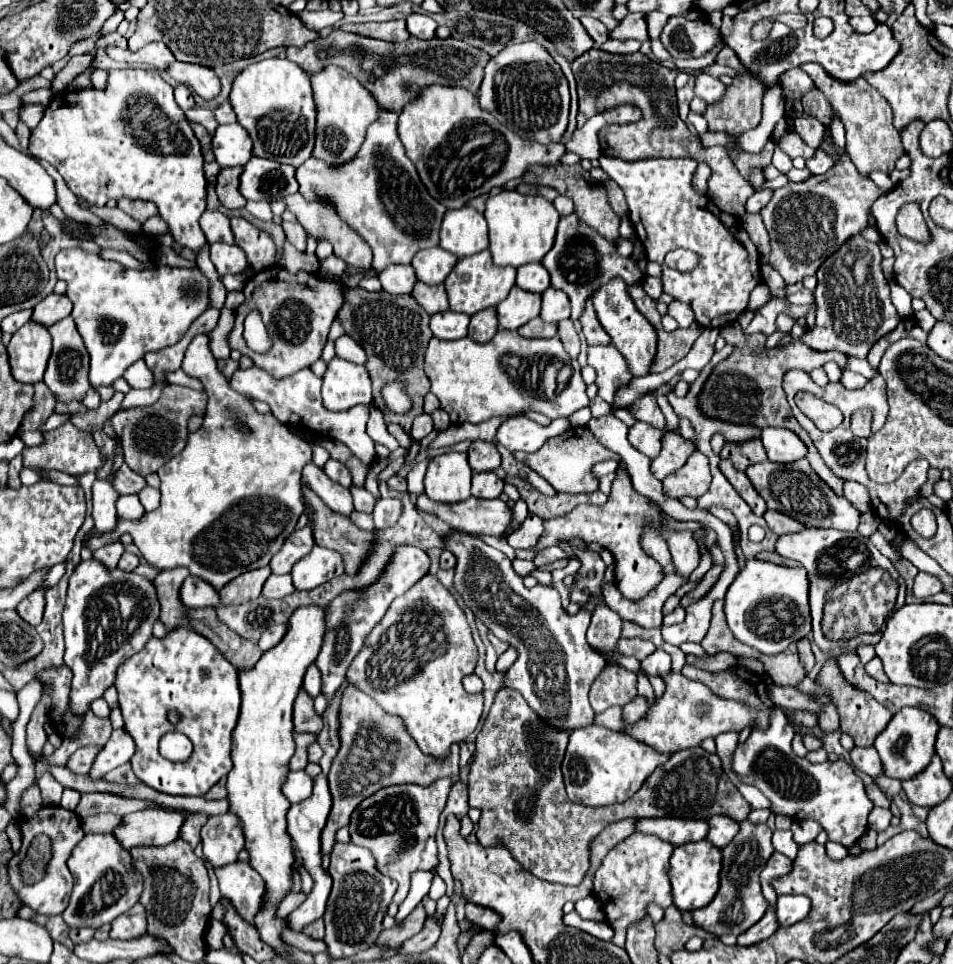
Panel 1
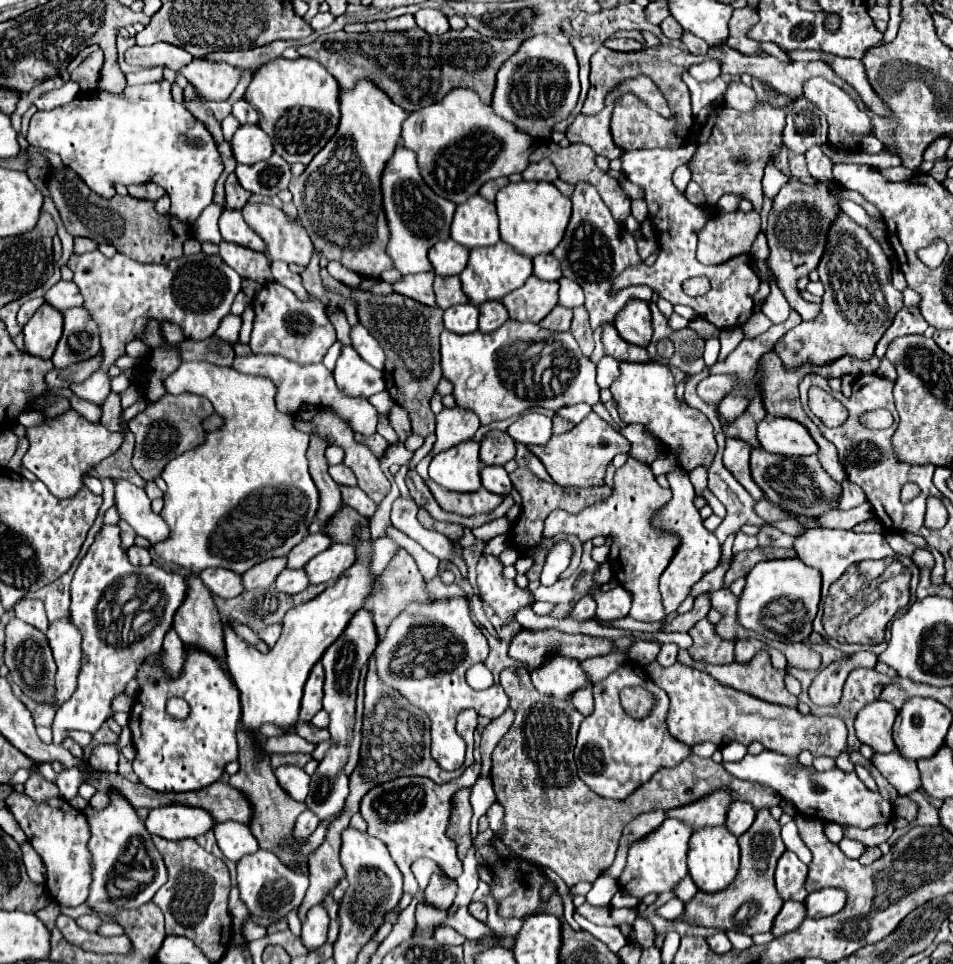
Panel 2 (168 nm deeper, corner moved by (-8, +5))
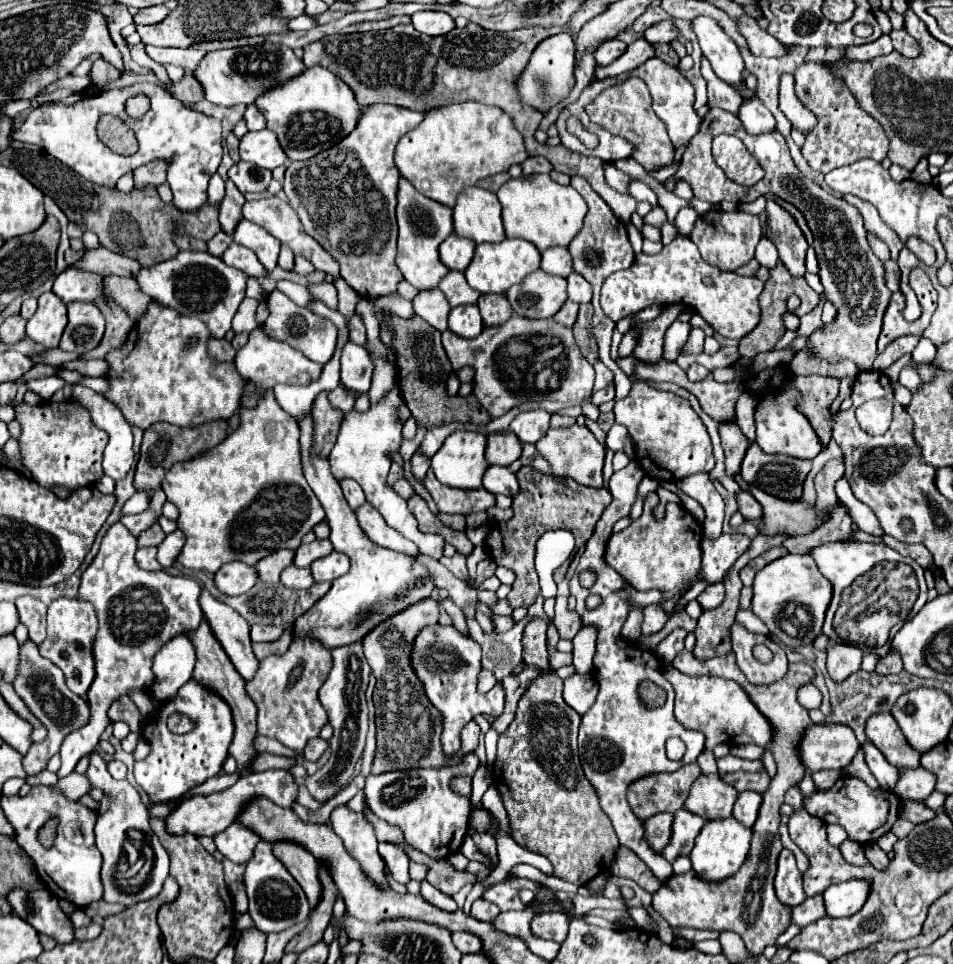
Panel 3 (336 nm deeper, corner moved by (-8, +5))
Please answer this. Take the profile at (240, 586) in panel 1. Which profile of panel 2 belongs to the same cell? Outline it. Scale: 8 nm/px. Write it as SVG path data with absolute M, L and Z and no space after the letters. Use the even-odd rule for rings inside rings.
M271 558L253 566L249 572L243 574L245 590L269 588L275 582L275 578L285 570L285 564L287 564L287 558Z

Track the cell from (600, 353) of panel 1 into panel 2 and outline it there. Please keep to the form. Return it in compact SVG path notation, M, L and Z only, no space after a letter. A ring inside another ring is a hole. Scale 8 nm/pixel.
M621 362L621 380L611 388L613 400L617 402L619 418L625 424L643 424L645 432L659 440L669 454L677 456L683 472L691 472L699 466L709 468L717 452L717 442L711 422L695 408L677 400L675 382L669 366L653 364L625 364Z

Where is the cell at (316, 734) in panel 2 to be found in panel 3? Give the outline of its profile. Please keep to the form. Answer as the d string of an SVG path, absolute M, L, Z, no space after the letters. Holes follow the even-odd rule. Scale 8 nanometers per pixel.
M317 738L317 740L309 740L309 744L305 746L305 752L303 752L303 756L307 758L307 760L317 760L325 750L327 750L327 742L323 740L323 738Z

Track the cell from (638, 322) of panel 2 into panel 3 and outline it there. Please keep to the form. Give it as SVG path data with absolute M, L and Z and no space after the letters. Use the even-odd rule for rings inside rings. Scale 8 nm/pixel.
M681 304L667 306L663 314L649 322L635 322L631 326L633 332L637 332L637 348L633 350L633 356L641 362L657 362L663 356L663 336L665 330L671 326L671 322L685 310Z

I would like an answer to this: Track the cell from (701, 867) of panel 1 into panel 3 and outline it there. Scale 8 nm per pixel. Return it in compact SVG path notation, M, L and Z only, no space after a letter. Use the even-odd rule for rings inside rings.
M733 816L725 818L725 820L707 822L703 826L703 830L699 832L699 836L695 838L695 846L689 856L695 874L707 882L721 882L721 880L733 876L747 858L749 840L751 840L751 830L745 828L743 824L739 824Z

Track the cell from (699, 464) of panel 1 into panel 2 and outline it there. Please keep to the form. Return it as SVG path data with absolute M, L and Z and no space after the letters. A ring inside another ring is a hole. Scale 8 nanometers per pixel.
M629 456L627 464L615 472L613 494L607 500L601 500L579 514L569 514L561 510L553 510L545 520L545 538L553 534L575 534L581 542L591 540L595 536L613 538L609 562L615 572L615 578L623 588L633 594L633 606L629 616L641 622L659 622L665 619L665 612L659 592L659 576L675 556L679 548L679 538L673 532L665 532L653 526L653 516L659 508L663 508L671 500L671 490L661 488L651 472L651 468L643 462L637 462Z

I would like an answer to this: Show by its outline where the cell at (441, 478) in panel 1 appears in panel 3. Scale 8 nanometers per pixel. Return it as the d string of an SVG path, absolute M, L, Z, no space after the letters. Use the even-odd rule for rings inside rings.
M453 432L431 458L431 470L437 480L453 488L481 488L487 460L483 456L485 436L477 432Z

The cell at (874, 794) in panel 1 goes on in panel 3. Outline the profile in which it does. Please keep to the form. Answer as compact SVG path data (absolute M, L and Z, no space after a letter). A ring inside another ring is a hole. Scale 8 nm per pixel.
M859 750L859 752L855 754L853 762L851 762L845 770L847 770L847 774L849 774L849 776L855 776L855 778L863 780L867 786L871 786L871 788L879 788L879 784L877 784L875 776L871 774L871 770L867 768L867 764L865 764L865 760L863 760L863 750Z

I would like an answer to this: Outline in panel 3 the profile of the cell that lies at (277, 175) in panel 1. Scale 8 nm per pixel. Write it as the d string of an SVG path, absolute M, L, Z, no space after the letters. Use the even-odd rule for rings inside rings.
M249 162L233 164L229 170L229 178L235 182L235 186L245 192L265 192L271 182L271 170L257 168Z

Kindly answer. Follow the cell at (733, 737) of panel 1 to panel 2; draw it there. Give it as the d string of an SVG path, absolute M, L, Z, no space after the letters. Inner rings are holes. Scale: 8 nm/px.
M729 742L727 746L723 746L723 760L727 762L739 762L745 754L747 754L747 746L739 744L739 742Z

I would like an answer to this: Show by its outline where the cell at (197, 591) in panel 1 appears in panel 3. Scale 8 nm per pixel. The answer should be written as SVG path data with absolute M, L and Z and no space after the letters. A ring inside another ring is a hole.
M229 562L221 566L215 574L215 586L229 596L239 596L251 590L257 582L257 572L253 566L243 562Z

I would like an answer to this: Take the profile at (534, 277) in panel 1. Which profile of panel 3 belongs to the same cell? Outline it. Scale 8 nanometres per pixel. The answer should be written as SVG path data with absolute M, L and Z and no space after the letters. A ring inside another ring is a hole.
M549 248L541 254L541 270L547 272L547 274L553 274L553 276L561 276L561 278L567 278L573 268L571 268L571 254L567 248Z

